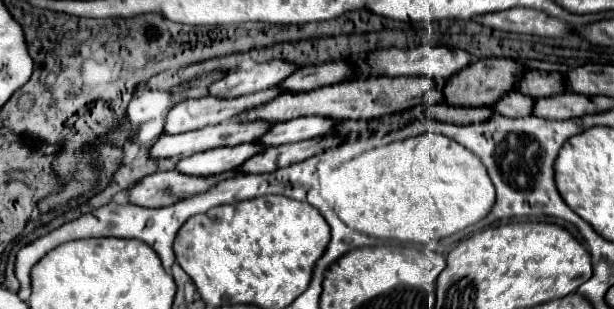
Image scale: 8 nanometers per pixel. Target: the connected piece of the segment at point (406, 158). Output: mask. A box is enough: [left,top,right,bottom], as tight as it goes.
[321,133,495,243]

